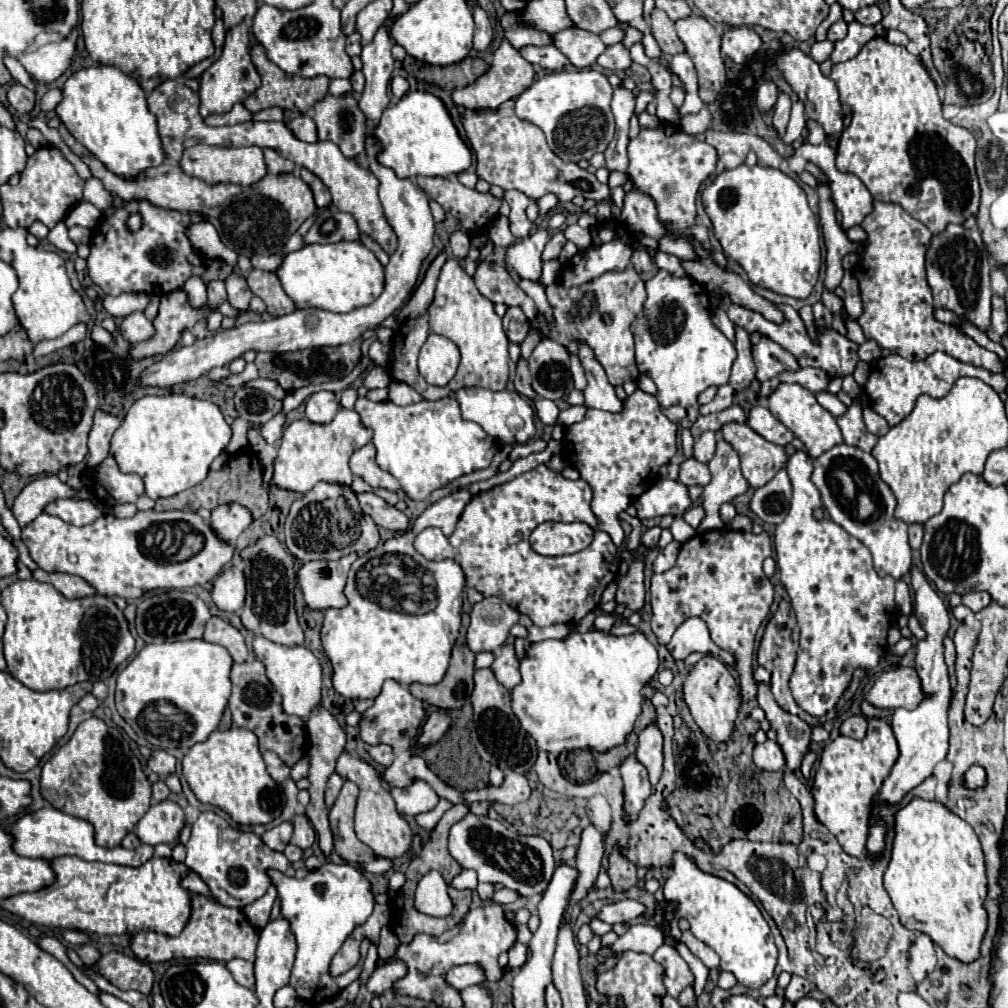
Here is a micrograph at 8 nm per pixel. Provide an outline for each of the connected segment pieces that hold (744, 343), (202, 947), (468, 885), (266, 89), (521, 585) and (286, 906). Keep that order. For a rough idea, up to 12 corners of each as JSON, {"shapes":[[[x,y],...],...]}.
{"shapes":[[[737,328],[729,384],[745,390],[755,378],[749,334]],[[191,896],[179,936],[137,932],[137,960],[253,962],[259,930],[237,908]],[[461,872],[451,886],[457,890],[475,890],[477,874]],[[251,48],[261,74],[259,110],[279,106],[305,114],[327,96],[329,78],[301,78]],[[545,464],[473,496],[415,550],[535,626],[579,622],[617,578],[595,528],[541,556],[545,520],[597,524],[591,488]],[[325,862],[303,880],[279,870],[281,916],[297,954],[289,986],[307,1006],[339,996],[361,960],[329,964],[373,912],[369,880]]]}

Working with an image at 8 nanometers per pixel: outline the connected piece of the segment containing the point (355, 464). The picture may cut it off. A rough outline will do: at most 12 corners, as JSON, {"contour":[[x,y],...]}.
{"contour":[[375,446],[353,452],[351,472],[375,488],[399,492],[399,482],[375,464]]}

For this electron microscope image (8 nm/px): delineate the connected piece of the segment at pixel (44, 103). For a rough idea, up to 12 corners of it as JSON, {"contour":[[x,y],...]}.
{"contour":[[59,88],[47,90],[41,98],[41,110],[51,112],[61,102]]}

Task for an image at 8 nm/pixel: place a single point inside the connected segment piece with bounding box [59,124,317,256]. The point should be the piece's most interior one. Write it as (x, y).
(258, 219)

